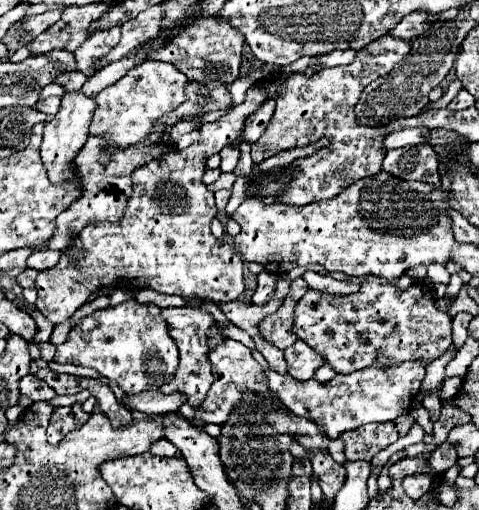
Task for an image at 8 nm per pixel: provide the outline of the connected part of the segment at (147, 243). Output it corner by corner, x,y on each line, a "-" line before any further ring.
278,72
266,76
266,80
260,80
252,88
248,88
246,98
242,104
230,108
222,118
218,118
212,124
200,126
200,138
186,150
176,150
168,154
168,158
152,160
148,166
142,166
132,174
134,180
134,194
128,200
126,216
120,222
108,224
88,224
78,238
84,244
84,256
80,262
68,260
66,254
62,254
60,262
52,270
44,270
36,278
36,292
38,298
34,306
52,322
60,324
68,320
82,304
86,304
88,296
98,288
122,288
122,290
140,290
150,288
160,294
176,294
176,296
202,296
214,302
232,302
244,292
244,262
232,248
232,244
226,238
214,238
210,232
210,222
216,216
216,204
214,194
204,186
204,162
208,156
220,152
226,144
230,144
234,138
242,134
244,122
248,116
252,116
268,98
274,98
278,88
292,72

